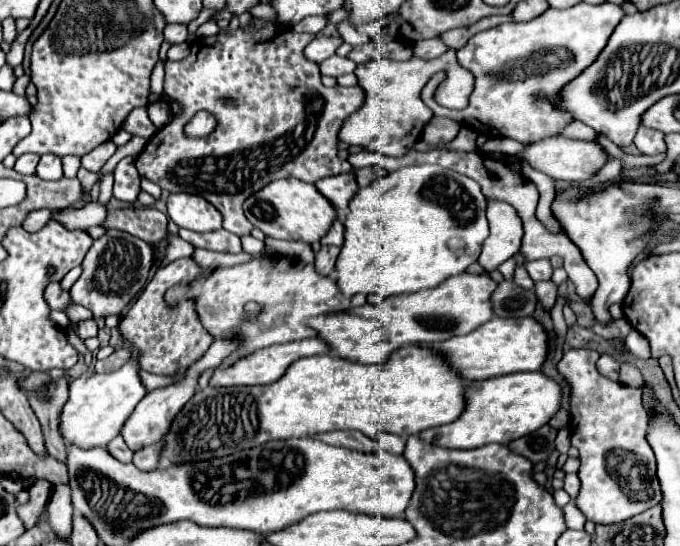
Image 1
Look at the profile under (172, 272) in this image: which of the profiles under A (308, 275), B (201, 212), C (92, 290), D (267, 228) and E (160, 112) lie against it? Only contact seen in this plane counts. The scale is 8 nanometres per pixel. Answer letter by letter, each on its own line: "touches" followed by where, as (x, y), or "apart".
A: touches (193, 300)
B: apart
C: touches (135, 299)
D: apart
E: apart

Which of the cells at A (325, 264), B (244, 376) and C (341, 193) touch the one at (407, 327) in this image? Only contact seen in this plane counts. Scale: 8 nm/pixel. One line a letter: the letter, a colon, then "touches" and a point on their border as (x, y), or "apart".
A: apart
B: touches (323, 342)
C: apart

